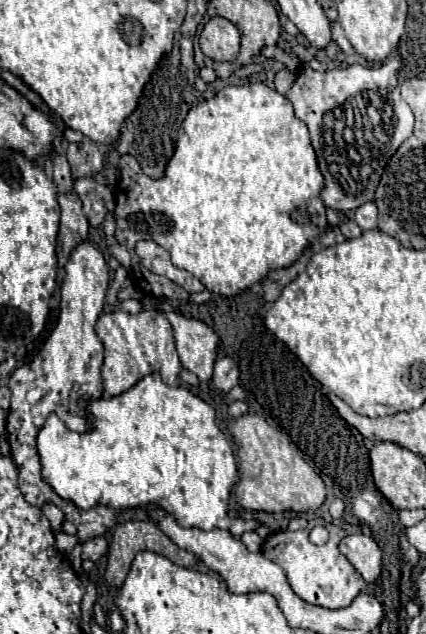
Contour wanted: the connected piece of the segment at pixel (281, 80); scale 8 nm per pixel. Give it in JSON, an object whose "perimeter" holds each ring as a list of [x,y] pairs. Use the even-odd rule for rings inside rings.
{"perimeter":[[[280,69],[274,75],[274,83],[276,83],[276,91],[282,93],[282,95],[286,95],[286,91],[290,89],[290,85],[294,83],[294,73],[288,71],[288,69]]]}

